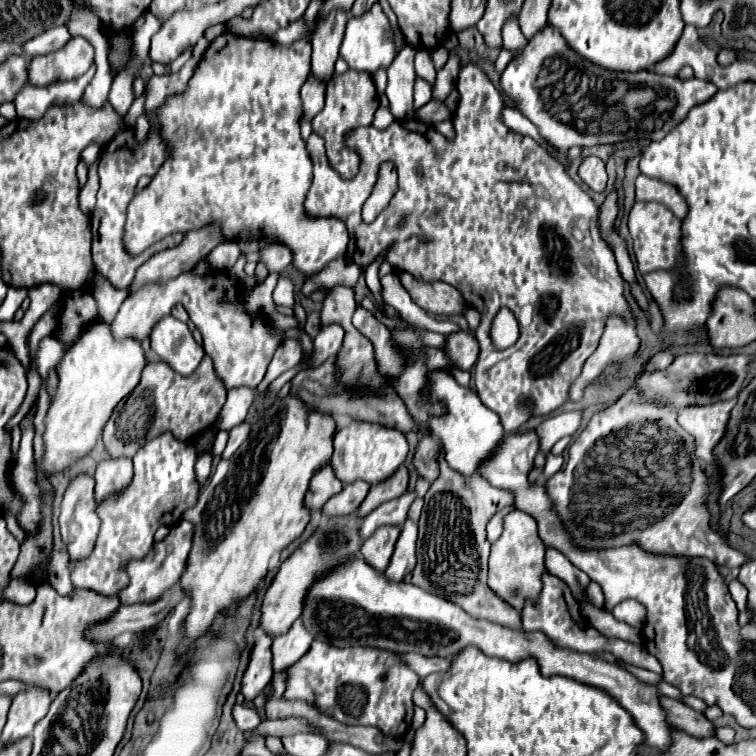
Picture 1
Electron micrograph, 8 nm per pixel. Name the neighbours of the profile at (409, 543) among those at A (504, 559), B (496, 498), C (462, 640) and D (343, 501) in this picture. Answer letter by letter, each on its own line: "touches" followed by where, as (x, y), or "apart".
A: apart
B: touches (414, 567)
C: touches (391, 579)
D: apart

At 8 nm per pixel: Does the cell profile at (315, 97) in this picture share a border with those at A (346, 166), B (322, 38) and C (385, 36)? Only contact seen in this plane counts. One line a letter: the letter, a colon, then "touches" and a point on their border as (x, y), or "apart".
A: touches (324, 102)
B: touches (318, 79)
C: apart

